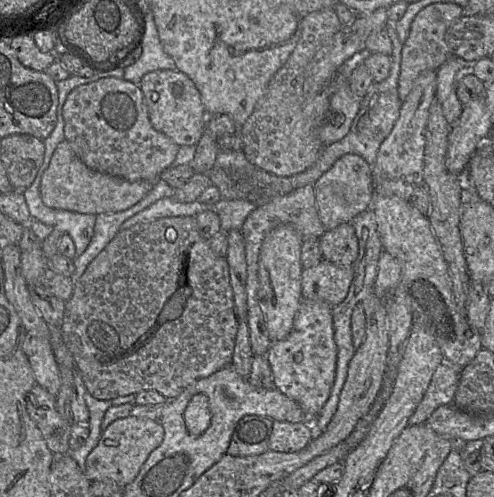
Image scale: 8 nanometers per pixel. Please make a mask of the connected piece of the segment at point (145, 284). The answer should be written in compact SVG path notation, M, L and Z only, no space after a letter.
M162 217L149 222L138 223L128 229L119 229L116 236L89 263L82 276L74 282L71 298L66 301L61 331L63 340L71 352L83 383L94 398L112 400L143 390L155 390L167 400L176 398L185 388L201 378L232 365L236 342L238 319L235 314L234 294L230 282L226 257L216 255L209 240L199 231L195 217Z

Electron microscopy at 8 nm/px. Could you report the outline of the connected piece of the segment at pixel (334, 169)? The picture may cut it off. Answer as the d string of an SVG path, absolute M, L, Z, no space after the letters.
M344 155L313 184L313 188L318 214L326 231L343 223L351 223L356 215L371 208L373 195L371 166L361 156Z

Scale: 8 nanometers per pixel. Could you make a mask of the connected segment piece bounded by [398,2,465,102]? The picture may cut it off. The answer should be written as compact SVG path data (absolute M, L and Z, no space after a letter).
M433 3L420 10L413 19L406 41L402 45L398 79L398 95L402 102L413 89L414 82L427 70L438 70L450 57L444 36L449 26L465 14L455 3Z

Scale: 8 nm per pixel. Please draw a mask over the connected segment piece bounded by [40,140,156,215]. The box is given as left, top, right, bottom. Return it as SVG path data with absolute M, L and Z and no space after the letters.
M67 140L58 144L43 174L40 194L43 203L53 209L82 214L120 212L138 203L155 185L156 181L127 181L117 176L88 168L74 153Z

